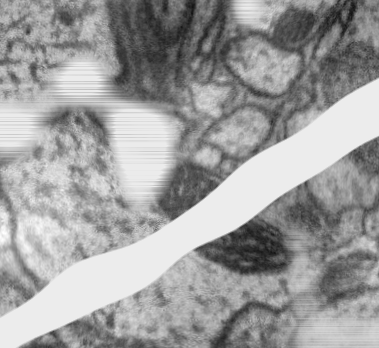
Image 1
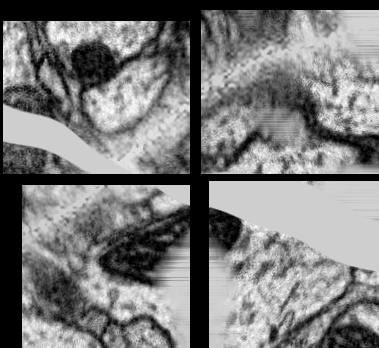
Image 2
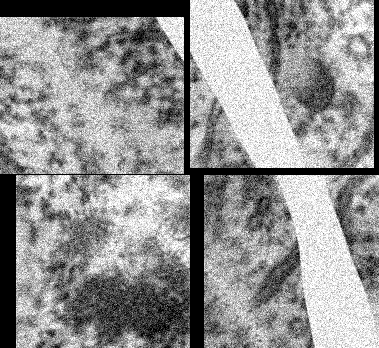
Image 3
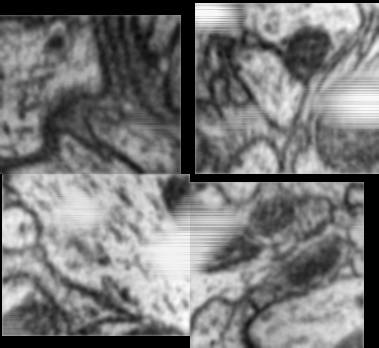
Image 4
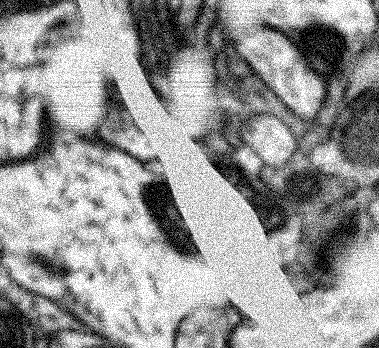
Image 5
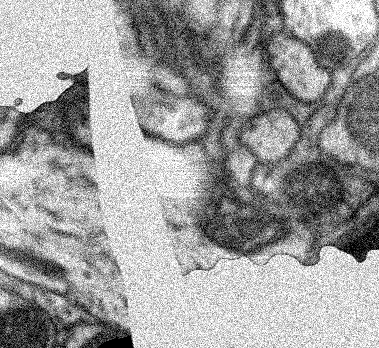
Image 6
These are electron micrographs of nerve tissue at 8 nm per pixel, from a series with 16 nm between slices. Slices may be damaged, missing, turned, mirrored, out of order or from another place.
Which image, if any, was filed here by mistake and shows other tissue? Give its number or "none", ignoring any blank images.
3

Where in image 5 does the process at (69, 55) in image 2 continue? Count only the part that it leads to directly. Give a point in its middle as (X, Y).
(319, 2)

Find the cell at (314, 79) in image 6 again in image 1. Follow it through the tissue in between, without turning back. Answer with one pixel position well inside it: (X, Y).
(270, 71)

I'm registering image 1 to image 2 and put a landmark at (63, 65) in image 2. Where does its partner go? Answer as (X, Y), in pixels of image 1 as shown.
(319, 26)

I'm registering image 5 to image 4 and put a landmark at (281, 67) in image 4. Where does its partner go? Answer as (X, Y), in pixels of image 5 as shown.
(293, 54)

